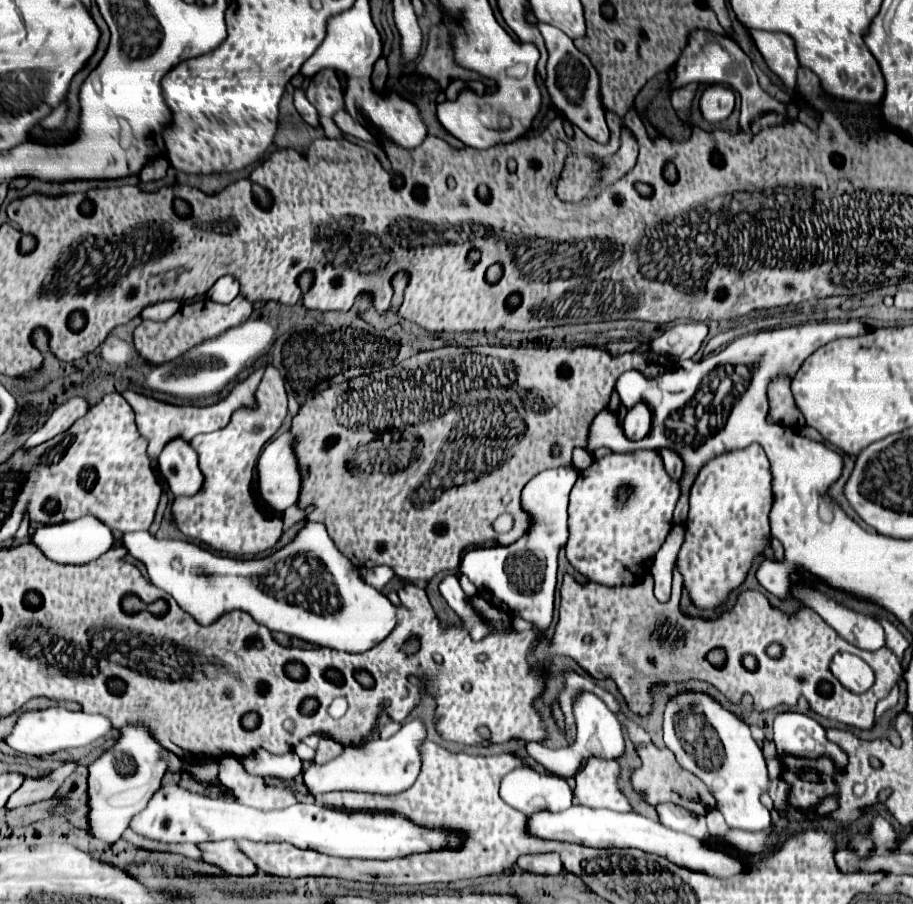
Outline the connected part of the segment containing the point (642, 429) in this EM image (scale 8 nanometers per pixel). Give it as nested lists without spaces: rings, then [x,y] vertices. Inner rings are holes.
[[[638,402],[628,410],[628,414],[624,418],[624,432],[628,438],[638,440],[650,432],[650,424],[652,424],[652,412],[650,412],[648,404]]]

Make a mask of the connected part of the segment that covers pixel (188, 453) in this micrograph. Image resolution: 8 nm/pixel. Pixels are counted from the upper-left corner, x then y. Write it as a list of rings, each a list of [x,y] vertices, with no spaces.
[[[170,440],[158,456],[158,470],[166,478],[166,484],[174,496],[188,496],[200,490],[202,474],[194,448],[182,440]]]

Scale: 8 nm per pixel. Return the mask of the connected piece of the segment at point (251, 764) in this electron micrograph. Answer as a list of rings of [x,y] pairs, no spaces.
[[[258,750],[256,754],[244,756],[242,764],[250,774],[260,774],[264,778],[276,776],[282,780],[292,780],[302,770],[302,760],[298,756],[276,756],[266,750]]]

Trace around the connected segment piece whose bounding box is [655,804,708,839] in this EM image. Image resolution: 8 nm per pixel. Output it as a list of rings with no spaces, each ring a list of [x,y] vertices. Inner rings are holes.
[[[672,804],[656,806],[655,809],[659,821],[662,822],[662,825],[668,826],[670,830],[684,832],[684,834],[690,834],[690,836],[696,836],[699,839],[708,838],[705,816],[688,814],[688,810],[680,808],[680,806],[672,806]]]

